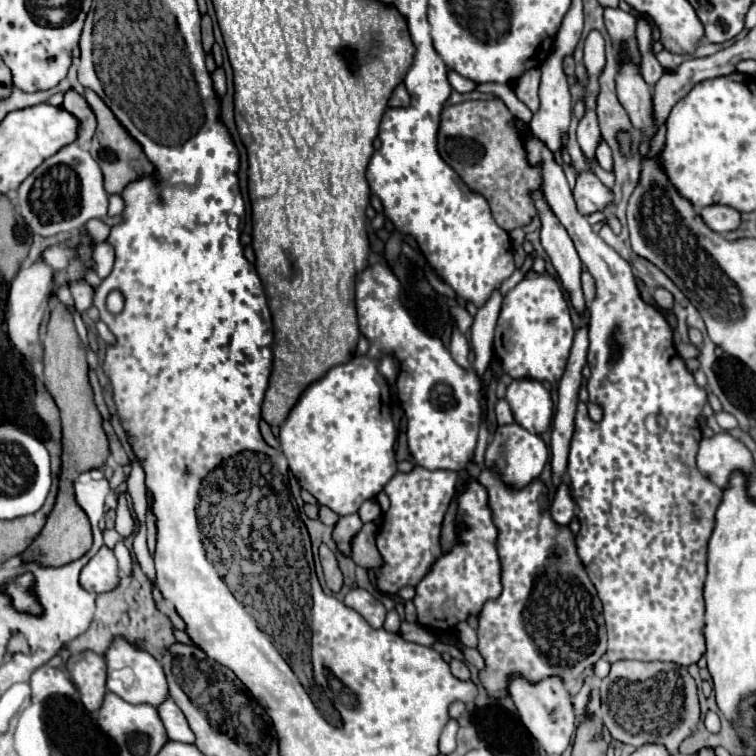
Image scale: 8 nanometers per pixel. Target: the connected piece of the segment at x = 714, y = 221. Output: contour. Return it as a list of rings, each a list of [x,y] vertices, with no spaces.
[[[710,205],[700,211],[702,221],[716,233],[728,233],[740,225],[740,213],[732,207],[724,205]]]

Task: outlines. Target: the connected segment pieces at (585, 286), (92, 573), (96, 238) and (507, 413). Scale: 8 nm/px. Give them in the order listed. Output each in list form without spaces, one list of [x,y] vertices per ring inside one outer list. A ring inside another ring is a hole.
[[[584,271],[584,273],[582,273],[582,291],[584,291],[586,305],[590,305],[590,303],[592,303],[592,299],[594,299],[596,289],[594,289],[594,279],[590,277],[590,273],[588,273],[588,271]]]
[[[102,547],[80,573],[80,585],[92,593],[104,593],[114,589],[118,583],[118,565],[112,549]]]
[[[90,219],[88,223],[86,223],[86,235],[90,237],[90,241],[94,244],[102,243],[106,237],[108,237],[108,225],[104,225],[102,221],[98,221],[98,219]]]
[[[500,399],[496,403],[496,419],[498,419],[498,425],[514,423],[514,417],[512,417],[512,411],[510,411],[510,405],[506,403],[506,399]]]

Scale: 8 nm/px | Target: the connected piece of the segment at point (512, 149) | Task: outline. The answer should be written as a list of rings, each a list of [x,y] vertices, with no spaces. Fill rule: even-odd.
[[[500,99],[464,101],[442,109],[438,151],[442,159],[464,179],[464,183],[486,197],[496,223],[512,231],[524,227],[536,215],[530,191],[540,185],[540,169],[526,163],[522,139],[510,125],[512,113]]]

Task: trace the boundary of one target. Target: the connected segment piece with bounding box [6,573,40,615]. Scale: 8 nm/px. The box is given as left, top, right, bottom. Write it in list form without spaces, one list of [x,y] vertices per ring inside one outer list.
[[[24,573],[18,577],[18,581],[14,585],[8,585],[6,591],[8,595],[12,597],[14,605],[18,611],[28,611],[28,613],[40,613],[40,605],[36,601],[36,597],[30,593],[30,587],[32,587],[34,579],[30,573]]]

